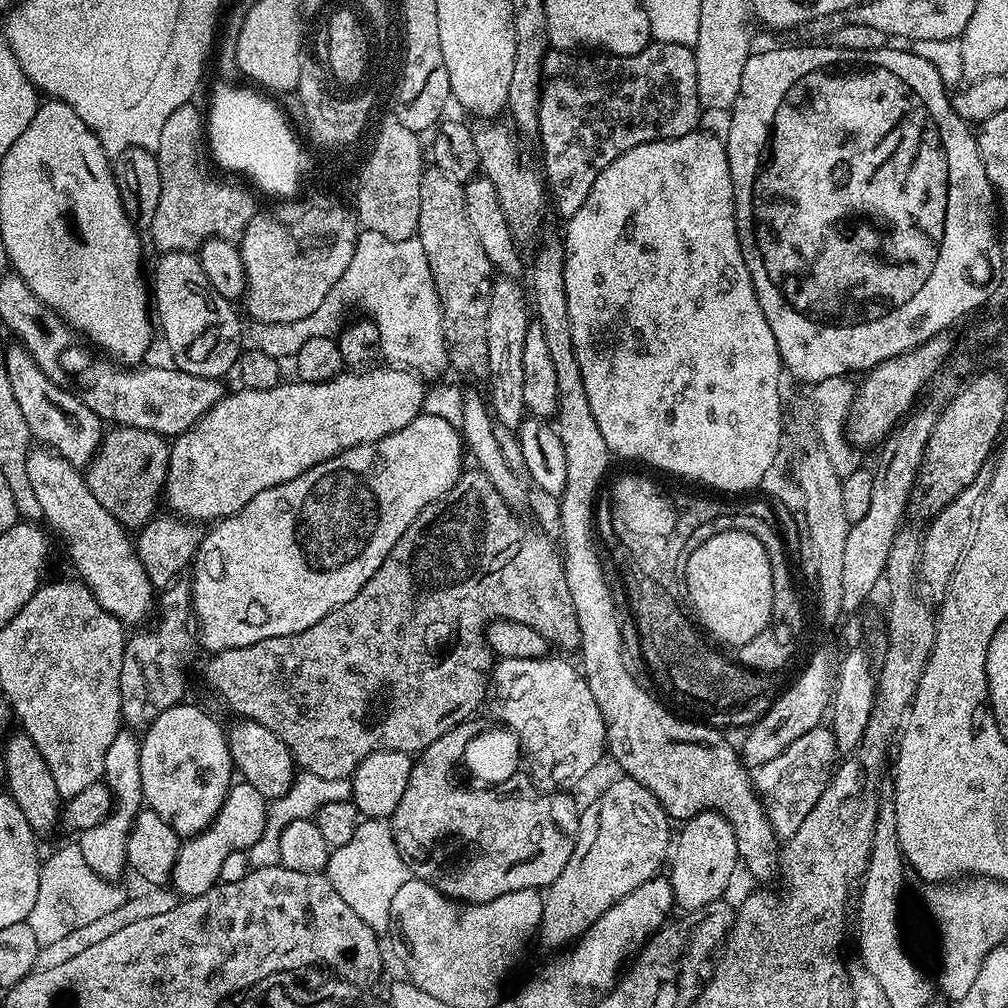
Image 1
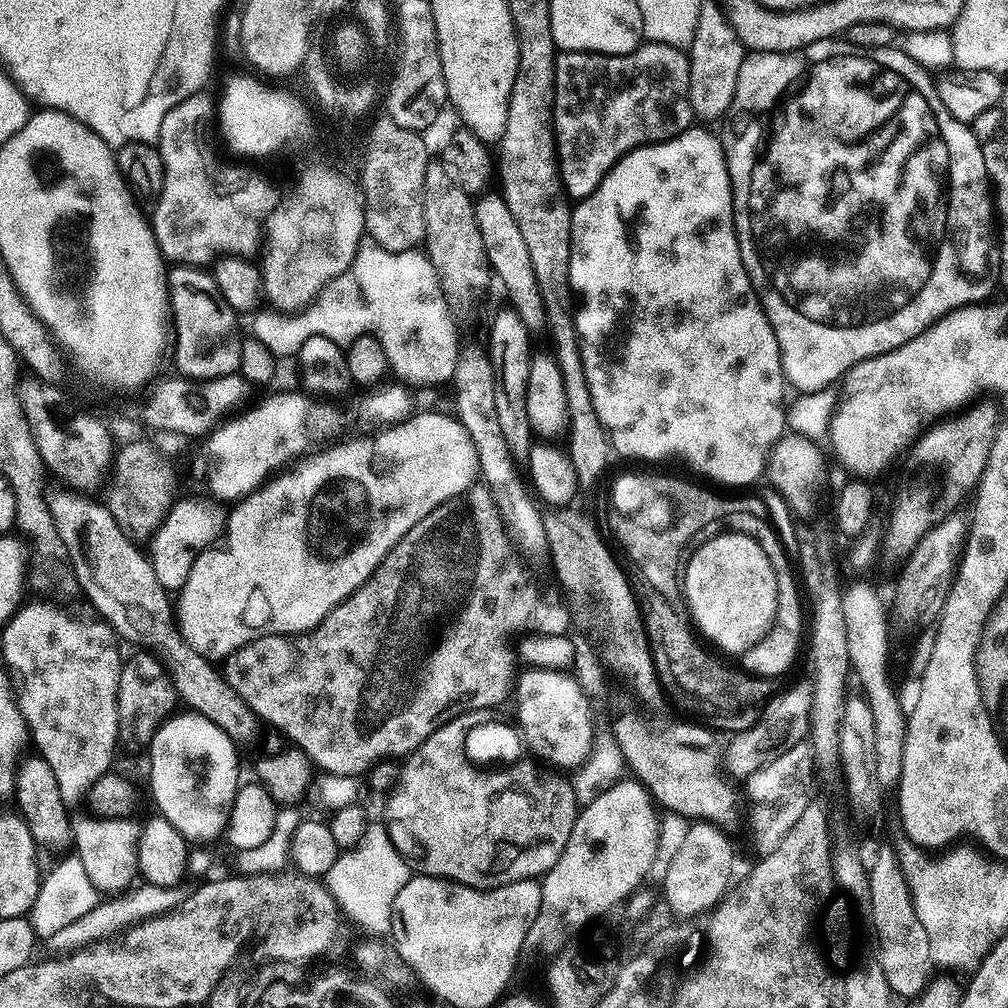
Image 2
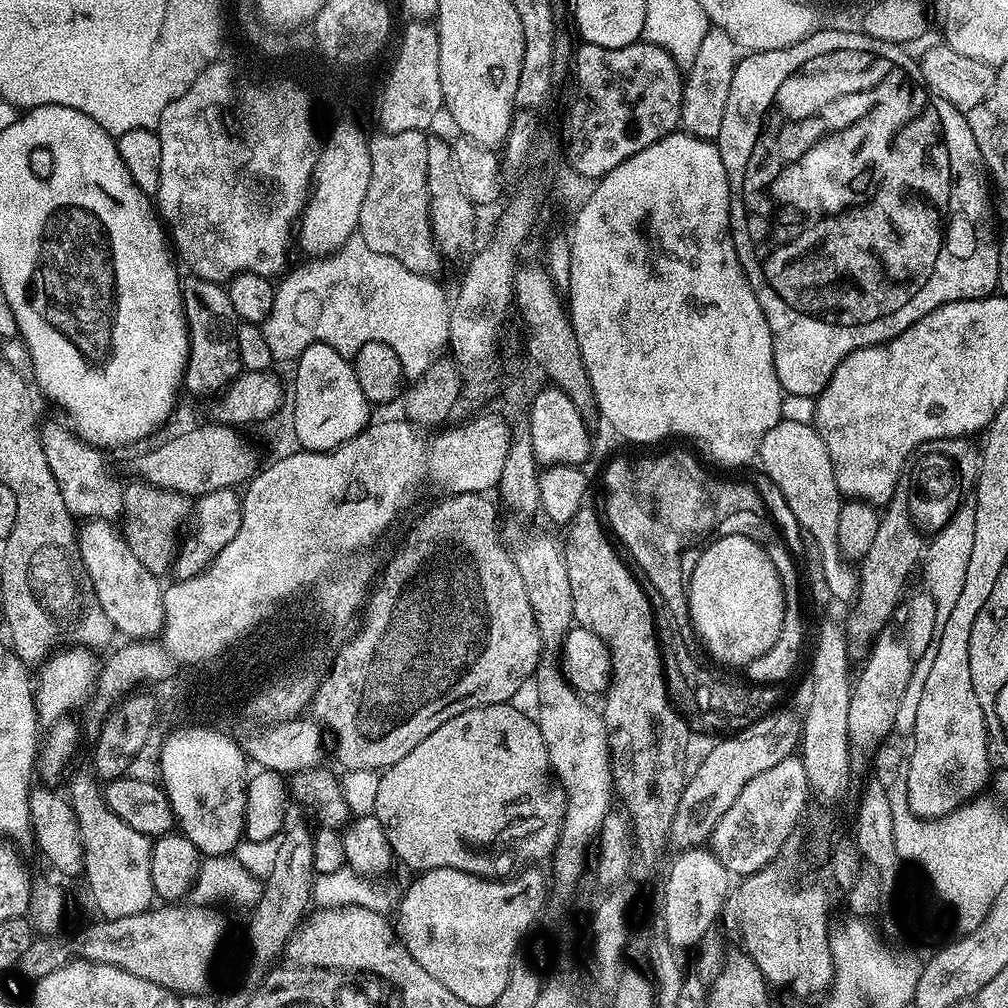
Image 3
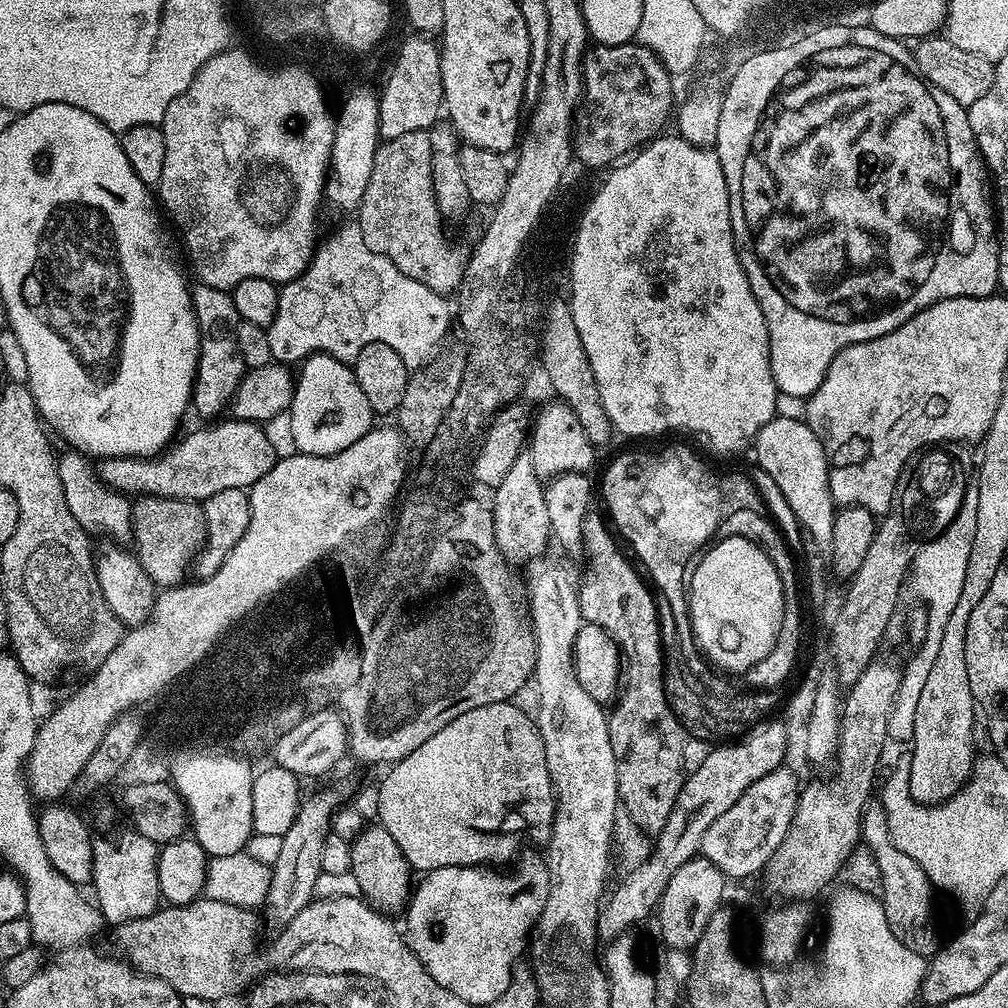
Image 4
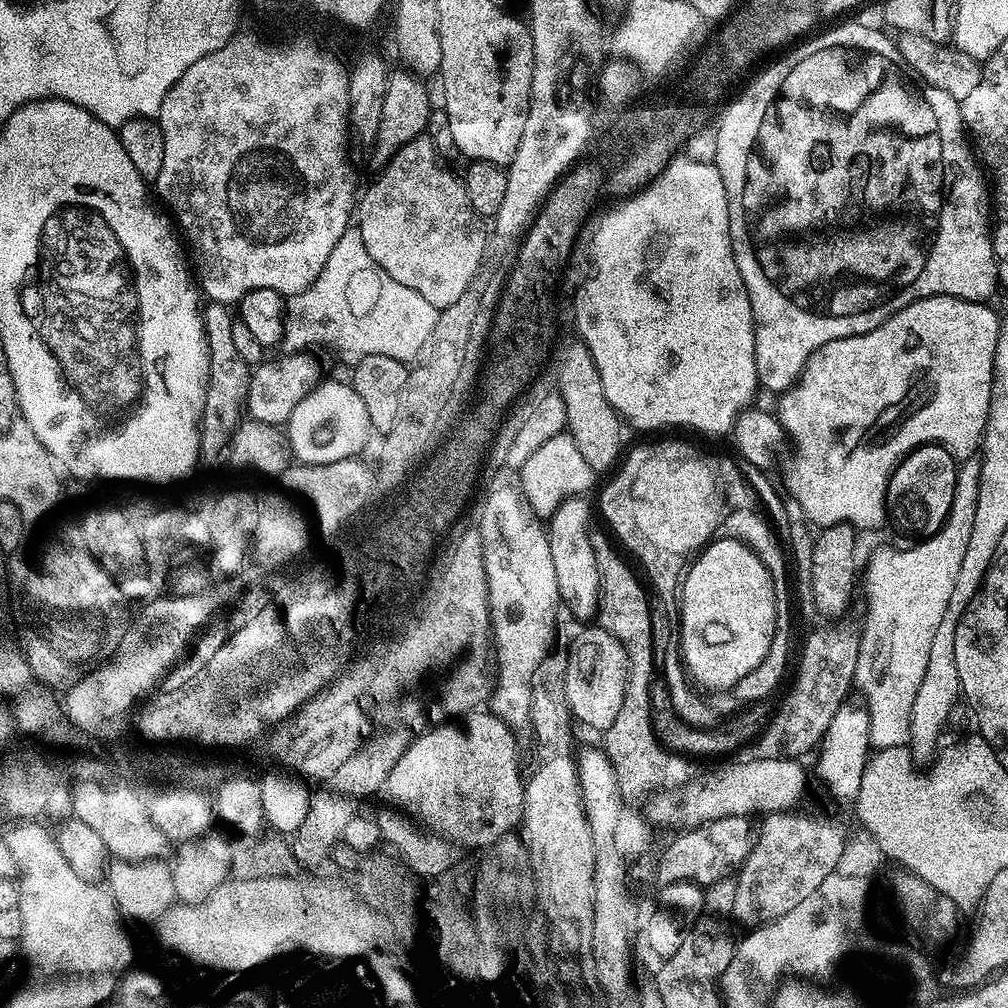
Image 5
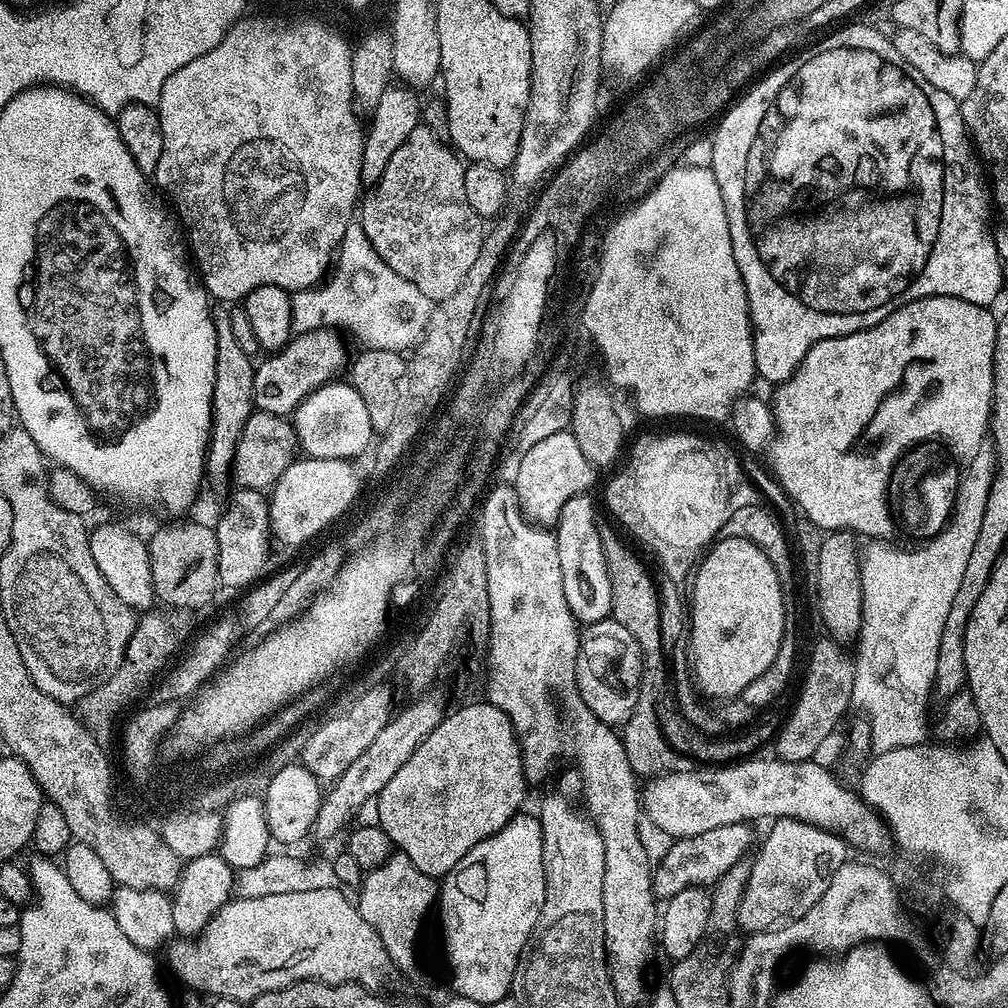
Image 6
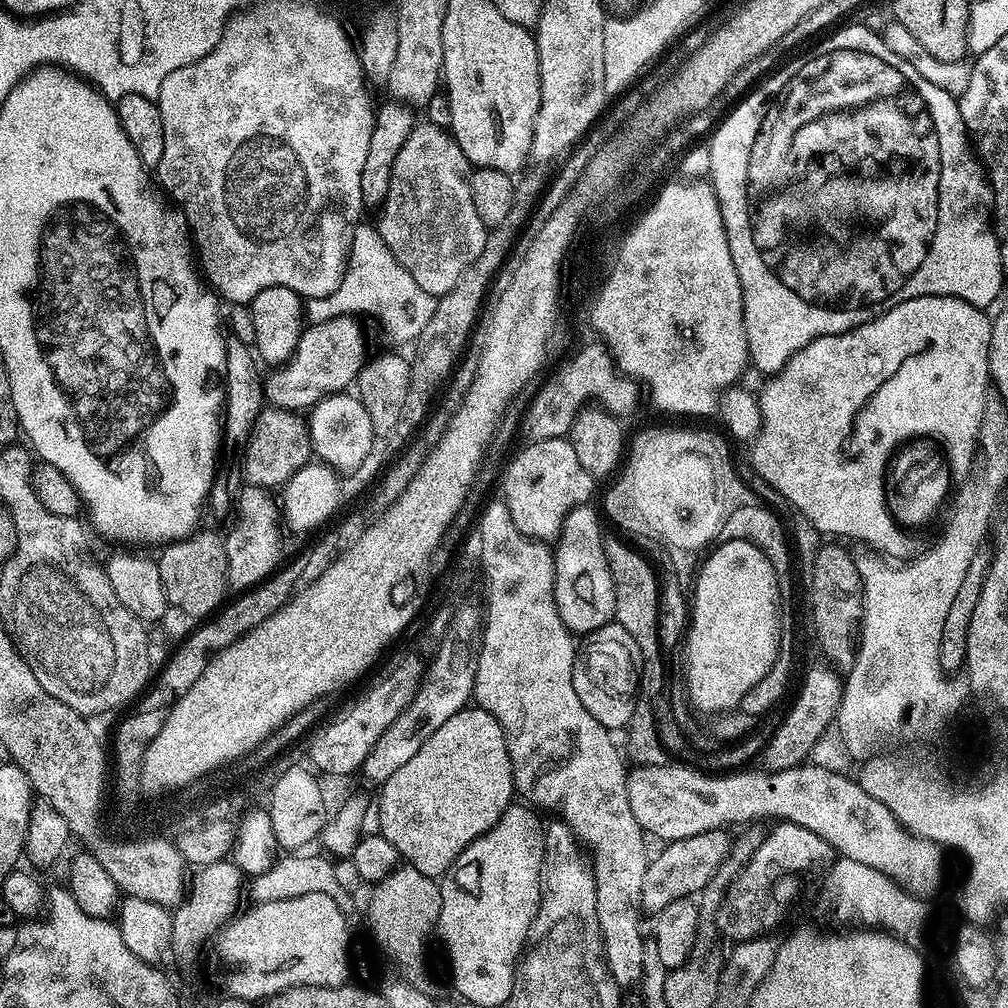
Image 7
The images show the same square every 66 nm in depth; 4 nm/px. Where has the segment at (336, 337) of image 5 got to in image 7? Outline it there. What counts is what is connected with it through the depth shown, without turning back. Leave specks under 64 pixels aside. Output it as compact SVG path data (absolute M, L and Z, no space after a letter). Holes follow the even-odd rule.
M357 223L351 231L352 245L348 251L348 266L338 290L334 290L334 294L326 298L308 300L307 319L312 322L326 322L335 316L373 316L380 320L381 326L394 339L415 341L422 334L422 326L430 322L436 309L437 297L426 294L426 290L422 290L422 286L418 286L418 282L414 282L414 278L410 278L407 270L397 262L394 254L390 254L386 242L382 242L379 227L372 225L371 228L364 223Z

